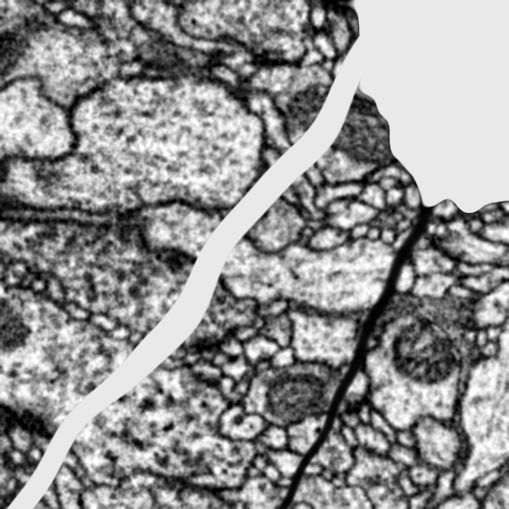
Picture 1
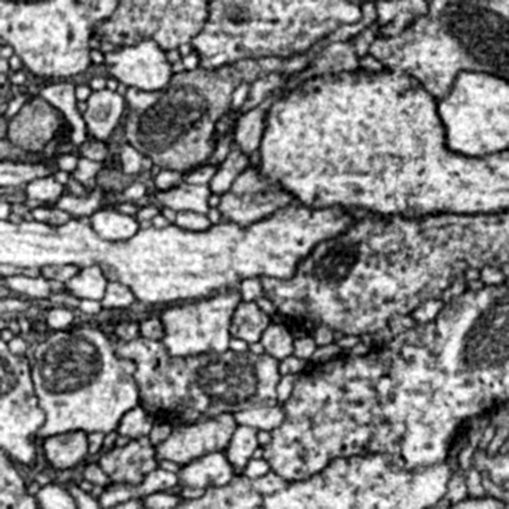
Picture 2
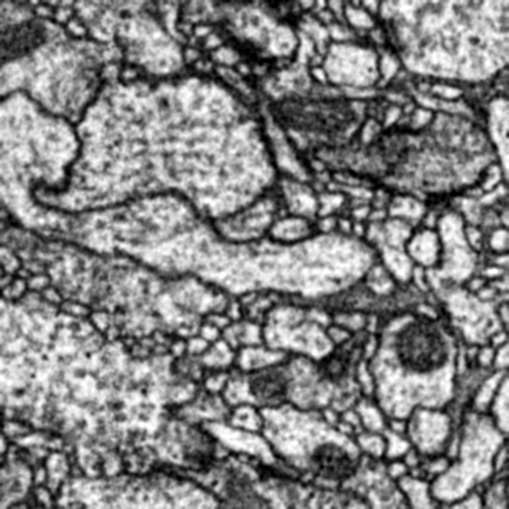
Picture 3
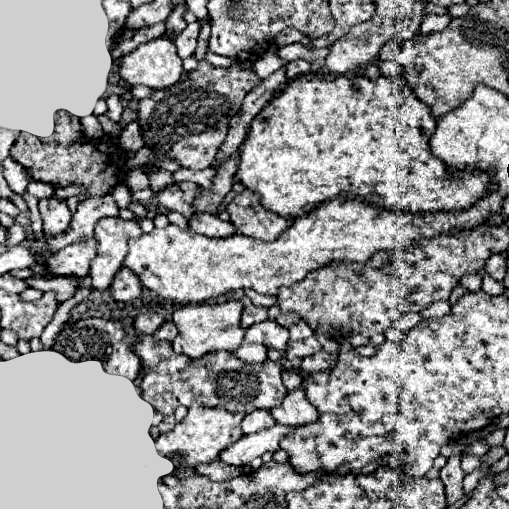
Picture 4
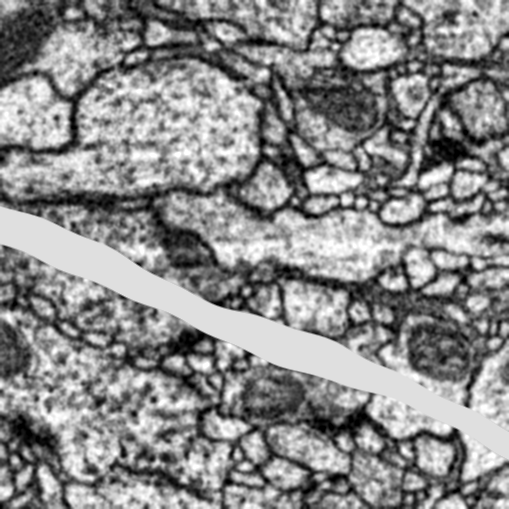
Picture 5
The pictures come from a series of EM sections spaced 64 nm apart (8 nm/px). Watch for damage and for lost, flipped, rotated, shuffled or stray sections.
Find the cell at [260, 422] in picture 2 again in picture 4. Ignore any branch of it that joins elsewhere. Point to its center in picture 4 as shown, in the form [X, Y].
[295, 410]

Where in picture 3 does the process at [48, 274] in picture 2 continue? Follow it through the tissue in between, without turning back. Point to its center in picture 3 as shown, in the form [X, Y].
[424, 248]

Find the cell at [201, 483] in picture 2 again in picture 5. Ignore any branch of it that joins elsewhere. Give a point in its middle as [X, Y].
[287, 475]

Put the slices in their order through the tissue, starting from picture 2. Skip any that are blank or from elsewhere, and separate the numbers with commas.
2, 5, 1, 4, 3

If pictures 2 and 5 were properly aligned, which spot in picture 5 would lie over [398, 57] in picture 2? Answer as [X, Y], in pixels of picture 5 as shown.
[113, 50]

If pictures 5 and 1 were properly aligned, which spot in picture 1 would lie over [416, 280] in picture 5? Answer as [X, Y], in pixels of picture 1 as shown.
[401, 289]

